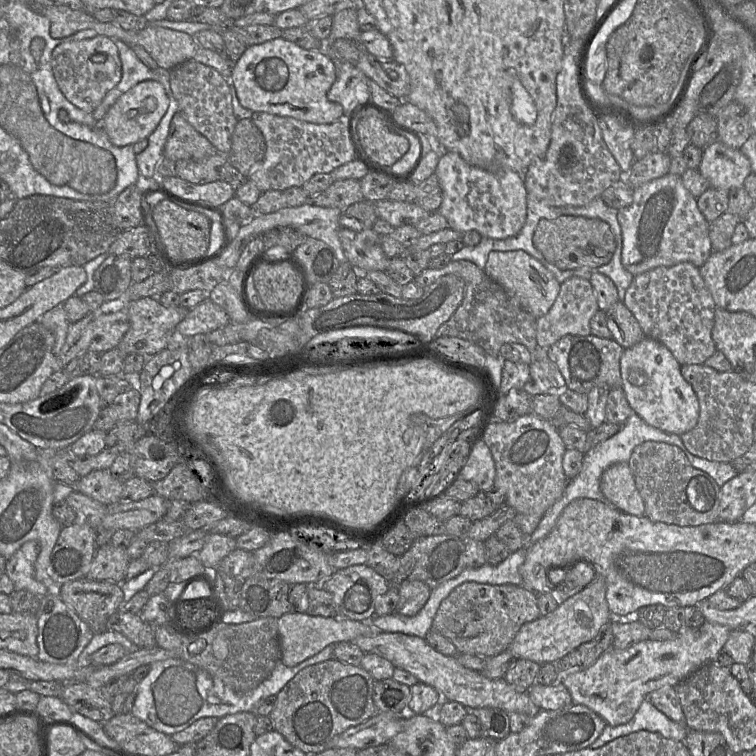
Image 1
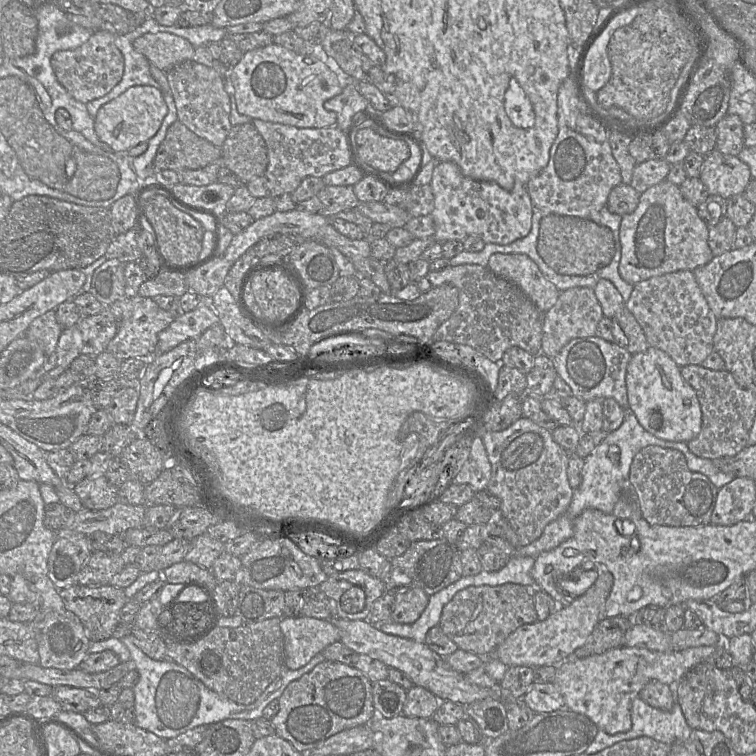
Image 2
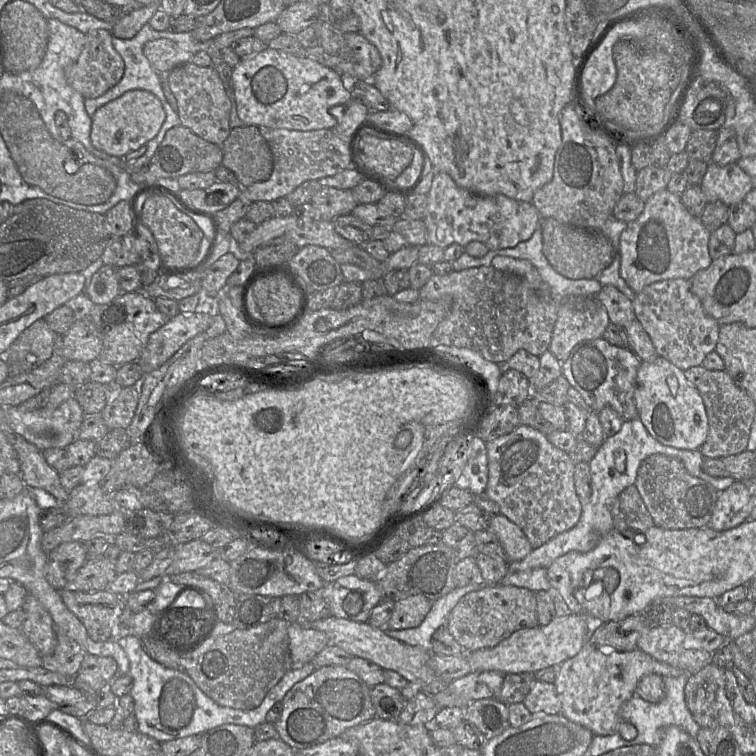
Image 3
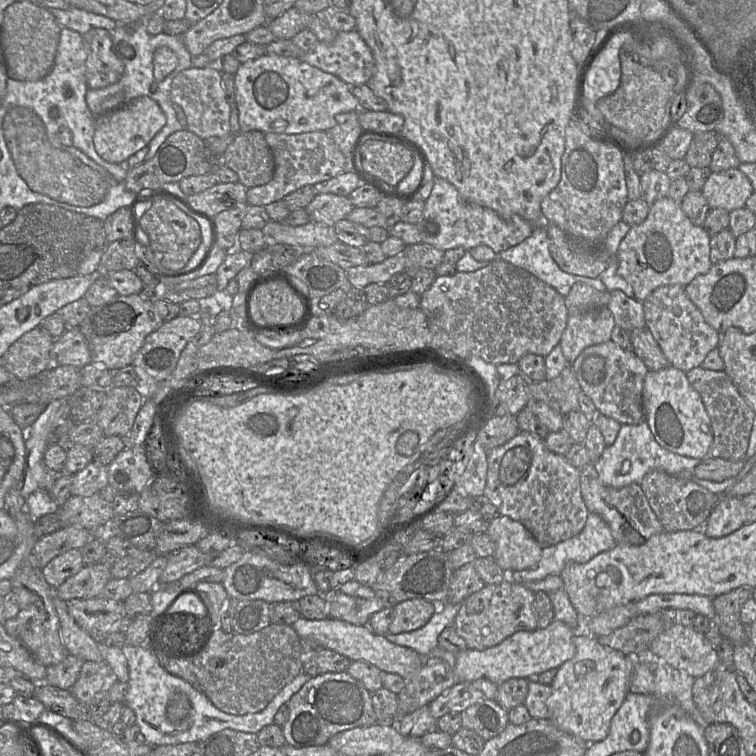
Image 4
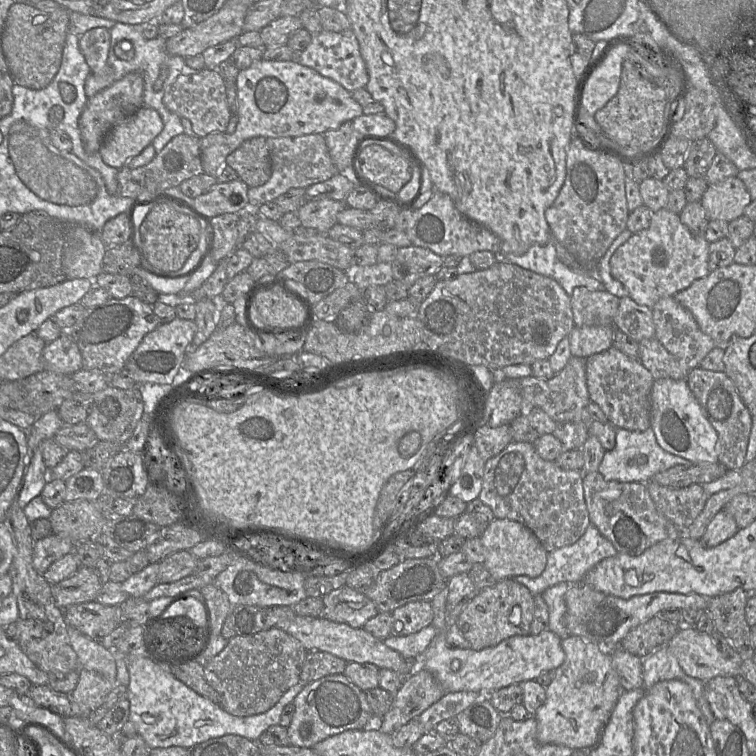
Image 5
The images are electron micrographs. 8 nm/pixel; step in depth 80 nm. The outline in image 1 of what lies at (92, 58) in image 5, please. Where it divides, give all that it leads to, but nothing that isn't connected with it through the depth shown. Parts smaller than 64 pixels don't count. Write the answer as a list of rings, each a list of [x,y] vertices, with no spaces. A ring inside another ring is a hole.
[[[103,35],[56,46],[51,55],[51,67],[57,85],[66,99],[90,114],[122,77],[122,63],[116,43],[112,38]],[[96,53],[106,54],[105,62],[94,63],[92,56]]]

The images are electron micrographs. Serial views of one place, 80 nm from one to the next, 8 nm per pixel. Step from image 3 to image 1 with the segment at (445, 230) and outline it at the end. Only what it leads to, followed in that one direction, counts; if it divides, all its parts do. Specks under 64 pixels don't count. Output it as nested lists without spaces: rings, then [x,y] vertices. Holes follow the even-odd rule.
[[[443,152],[434,174],[442,189],[442,203],[437,212],[448,222],[448,227],[460,233],[477,231],[482,237],[503,240],[516,236],[527,217],[527,191],[522,177],[512,170],[490,171],[467,163],[456,152]]]

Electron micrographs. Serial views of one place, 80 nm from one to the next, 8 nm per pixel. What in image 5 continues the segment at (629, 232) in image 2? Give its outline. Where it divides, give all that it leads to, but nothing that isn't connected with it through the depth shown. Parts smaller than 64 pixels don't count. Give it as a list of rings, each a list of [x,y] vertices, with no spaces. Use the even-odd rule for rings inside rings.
[[[662,208],[652,212],[647,229],[632,234],[615,251],[610,260],[611,275],[628,289],[633,301],[652,308],[659,299],[674,296],[710,273],[709,244],[705,237],[692,235],[678,214]]]

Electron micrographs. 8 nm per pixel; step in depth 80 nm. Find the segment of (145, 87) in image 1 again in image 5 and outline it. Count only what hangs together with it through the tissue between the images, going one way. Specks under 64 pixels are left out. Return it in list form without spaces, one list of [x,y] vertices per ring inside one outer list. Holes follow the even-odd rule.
[[[142,106],[134,115],[116,124],[109,131],[98,153],[105,164],[119,170],[150,145],[162,129],[163,121],[160,114],[152,108]]]

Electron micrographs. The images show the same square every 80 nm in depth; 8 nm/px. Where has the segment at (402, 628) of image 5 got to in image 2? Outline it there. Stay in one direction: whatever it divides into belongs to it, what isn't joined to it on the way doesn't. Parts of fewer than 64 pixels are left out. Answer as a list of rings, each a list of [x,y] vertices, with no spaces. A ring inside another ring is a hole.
[[[412,587],[394,594],[395,604],[390,621],[395,623],[414,623],[429,603],[430,596],[420,588]]]

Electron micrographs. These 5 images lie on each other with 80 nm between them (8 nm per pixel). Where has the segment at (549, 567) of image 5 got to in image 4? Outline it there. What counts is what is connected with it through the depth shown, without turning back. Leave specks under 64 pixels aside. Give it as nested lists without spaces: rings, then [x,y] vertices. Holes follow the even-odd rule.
[[[589,512],[585,526],[578,535],[555,545],[543,548],[541,559],[535,567],[526,570],[513,571],[508,573],[508,575],[511,580],[517,583],[542,580],[548,575],[560,575],[561,571],[568,563],[588,562],[597,554],[611,550],[616,545],[617,543],[606,522],[599,515]]]

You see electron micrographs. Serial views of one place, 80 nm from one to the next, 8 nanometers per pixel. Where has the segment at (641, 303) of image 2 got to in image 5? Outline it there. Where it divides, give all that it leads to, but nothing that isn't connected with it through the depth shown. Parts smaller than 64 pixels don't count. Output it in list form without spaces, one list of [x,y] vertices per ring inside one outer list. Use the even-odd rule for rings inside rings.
[[[673,296],[659,299],[652,306],[651,311],[655,326],[655,338],[679,362],[684,362],[689,370],[699,367],[703,358],[715,347],[715,342],[700,330],[690,311],[682,307]]]

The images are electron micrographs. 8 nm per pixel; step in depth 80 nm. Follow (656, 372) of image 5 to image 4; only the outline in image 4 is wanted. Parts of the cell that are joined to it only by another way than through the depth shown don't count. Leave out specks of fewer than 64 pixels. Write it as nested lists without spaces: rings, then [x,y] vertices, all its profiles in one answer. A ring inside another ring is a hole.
[[[647,327],[634,329],[629,335],[632,351],[644,362],[649,371],[658,371],[670,366]]]

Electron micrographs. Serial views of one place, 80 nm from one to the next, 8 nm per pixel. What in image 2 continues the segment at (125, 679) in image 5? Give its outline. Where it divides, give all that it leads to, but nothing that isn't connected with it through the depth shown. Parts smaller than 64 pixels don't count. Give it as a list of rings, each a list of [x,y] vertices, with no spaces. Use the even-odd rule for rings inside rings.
[[[112,636],[106,640],[91,642],[88,653],[97,653],[104,650],[111,650],[116,653],[120,659],[120,662],[127,662],[130,660],[133,661],[134,669],[139,673],[139,680],[133,687],[135,723],[139,727],[148,730],[165,740],[177,737],[180,734],[185,733],[186,731],[191,730],[197,726],[204,724],[214,724],[226,719],[241,719],[254,722],[262,717],[263,710],[270,702],[280,698],[286,687],[291,682],[298,680],[304,674],[309,673],[316,665],[325,661],[323,654],[319,653],[314,656],[308,664],[297,670],[290,670],[284,665],[280,676],[274,680],[253,703],[249,705],[242,705],[235,703],[227,698],[223,698],[216,692],[207,688],[191,672],[174,661],[170,659],[154,660],[150,658],[148,655],[144,654],[129,637],[125,636],[122,639],[119,639],[115,636]]]

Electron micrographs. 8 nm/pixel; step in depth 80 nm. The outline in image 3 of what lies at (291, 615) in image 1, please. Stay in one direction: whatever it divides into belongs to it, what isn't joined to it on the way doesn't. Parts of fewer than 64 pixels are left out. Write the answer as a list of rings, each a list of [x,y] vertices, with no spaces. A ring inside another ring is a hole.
[[[301,622],[288,625],[289,649],[294,667],[302,667],[330,644],[328,636]]]

